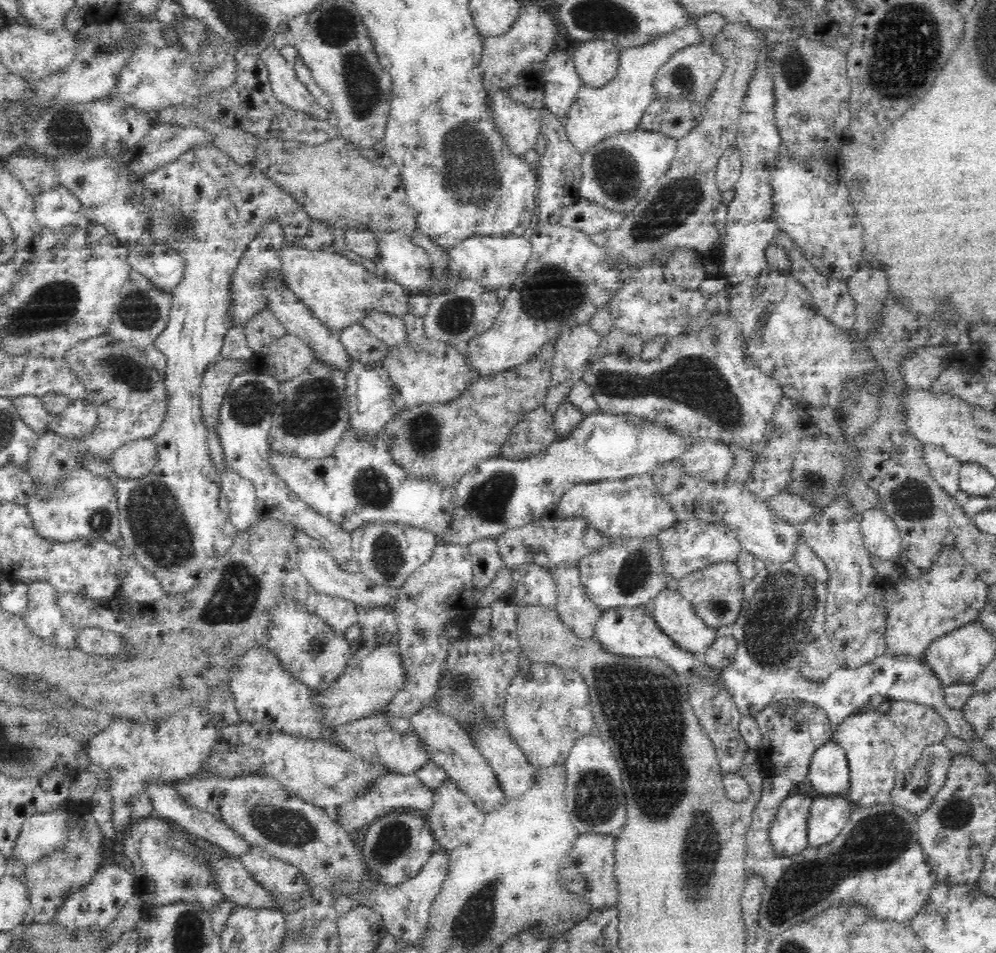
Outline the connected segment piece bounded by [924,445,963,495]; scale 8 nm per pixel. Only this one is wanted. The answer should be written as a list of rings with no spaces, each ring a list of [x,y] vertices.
[[[933,445],[924,446],[924,461],[928,463],[932,476],[946,489],[946,492],[951,495],[958,494],[961,490],[959,470],[963,462]]]

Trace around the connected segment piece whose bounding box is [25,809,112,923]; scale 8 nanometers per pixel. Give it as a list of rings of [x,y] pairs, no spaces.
[[[80,809],[76,810],[70,820],[70,844],[64,850],[56,850],[37,862],[29,864],[26,876],[27,891],[31,902],[31,912],[36,923],[52,923],[60,903],[69,892],[85,885],[111,855],[112,847],[104,840],[96,820],[92,820],[86,812],[86,818],[79,821]]]

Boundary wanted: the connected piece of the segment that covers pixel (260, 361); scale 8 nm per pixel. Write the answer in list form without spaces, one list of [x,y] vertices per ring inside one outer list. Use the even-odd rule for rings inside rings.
[[[288,332],[282,338],[254,352],[249,358],[252,370],[268,374],[278,383],[289,382],[304,374],[316,360],[314,349],[306,341],[301,342]]]

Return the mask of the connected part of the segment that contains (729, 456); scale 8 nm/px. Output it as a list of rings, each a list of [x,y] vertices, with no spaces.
[[[712,439],[696,440],[682,454],[684,471],[710,482],[722,482],[734,466],[734,453],[726,443]]]

